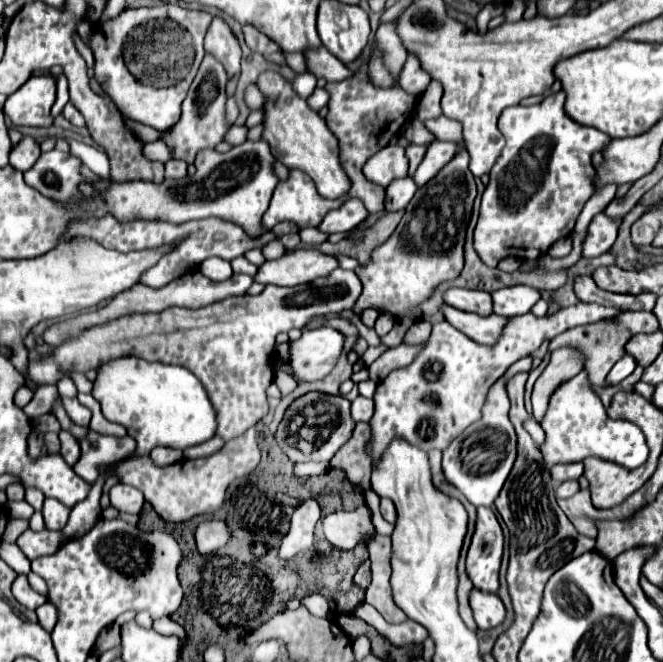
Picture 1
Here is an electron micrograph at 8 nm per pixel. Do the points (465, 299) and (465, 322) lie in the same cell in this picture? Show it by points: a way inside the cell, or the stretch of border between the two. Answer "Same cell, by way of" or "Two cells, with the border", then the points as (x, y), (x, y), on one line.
Two cells, with the border (443, 303), (449, 304), (454, 308), (458, 308), (458, 310), (473, 312), (479, 314), (480, 316), (489, 316), (493, 313)

